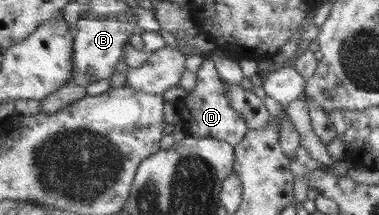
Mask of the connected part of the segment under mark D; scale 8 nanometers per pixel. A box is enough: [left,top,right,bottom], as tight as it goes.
[178,58,251,146]

